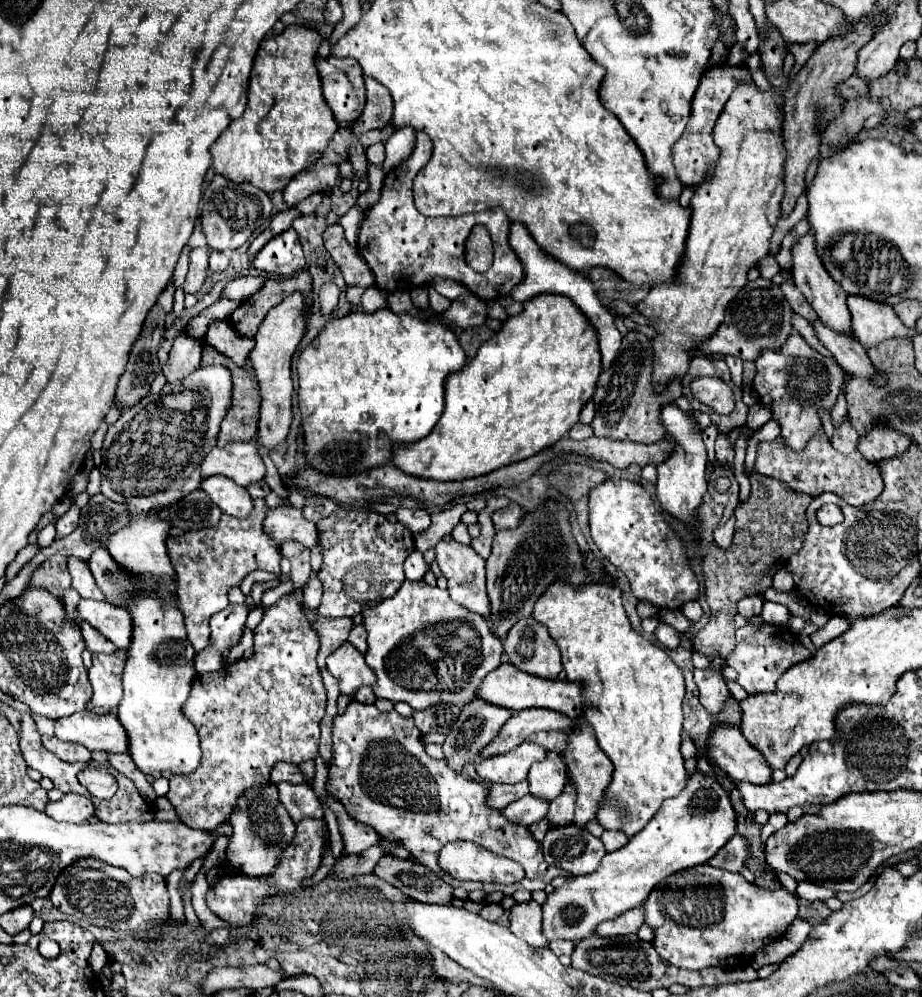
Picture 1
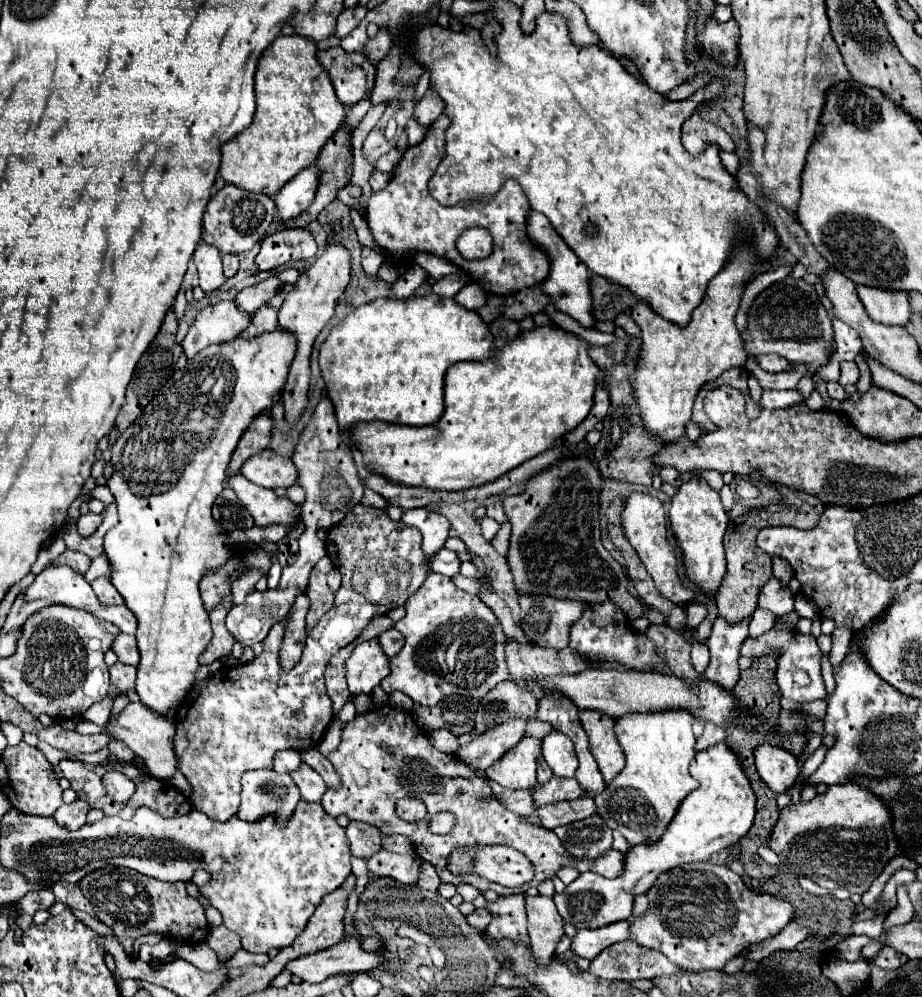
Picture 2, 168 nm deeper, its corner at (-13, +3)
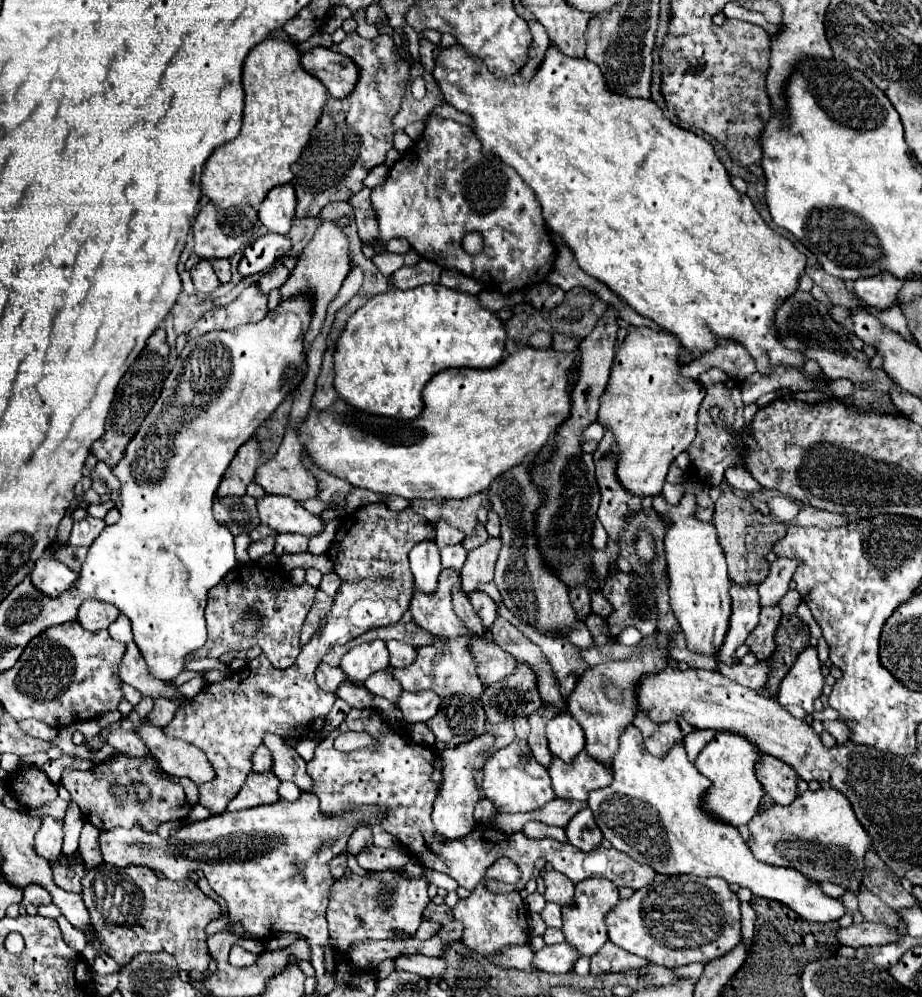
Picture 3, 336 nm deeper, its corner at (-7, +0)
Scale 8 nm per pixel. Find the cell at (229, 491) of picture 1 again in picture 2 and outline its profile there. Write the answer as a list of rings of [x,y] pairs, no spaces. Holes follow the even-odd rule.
[[[229,475],[227,487],[237,493],[241,505],[251,513],[255,525],[259,527],[267,527],[273,523],[289,525],[301,513],[299,505],[295,505],[287,497],[277,497],[273,489],[259,487],[249,479],[245,479],[243,475]]]

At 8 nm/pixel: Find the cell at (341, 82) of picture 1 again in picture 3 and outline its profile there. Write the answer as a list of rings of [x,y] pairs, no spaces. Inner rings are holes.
[[[311,48],[301,54],[301,66],[311,76],[319,78],[333,98],[345,98],[357,84],[357,68],[349,58],[329,48]]]

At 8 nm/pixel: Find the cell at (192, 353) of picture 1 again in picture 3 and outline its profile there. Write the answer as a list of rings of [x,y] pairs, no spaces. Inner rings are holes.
[[[251,284],[241,292],[237,300],[229,302],[225,308],[203,314],[191,330],[189,338],[197,338],[209,330],[229,330],[241,324],[259,322],[267,316],[267,312],[267,294],[263,294],[257,284]]]

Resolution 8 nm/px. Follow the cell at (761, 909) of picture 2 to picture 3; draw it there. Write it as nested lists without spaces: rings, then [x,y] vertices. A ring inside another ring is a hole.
[[[659,874],[631,898],[619,900],[605,916],[607,936],[619,948],[657,966],[677,968],[693,962],[709,962],[727,954],[741,940],[741,912],[737,894],[721,878],[697,878],[689,874]]]

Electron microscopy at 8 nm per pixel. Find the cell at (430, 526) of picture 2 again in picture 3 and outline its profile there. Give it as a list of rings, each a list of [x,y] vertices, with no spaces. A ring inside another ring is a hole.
[[[421,542],[409,552],[411,572],[415,578],[415,588],[425,594],[433,594],[437,590],[437,578],[443,570],[439,550],[435,542]]]

